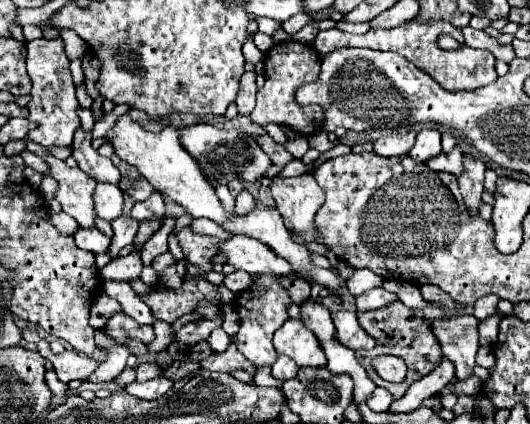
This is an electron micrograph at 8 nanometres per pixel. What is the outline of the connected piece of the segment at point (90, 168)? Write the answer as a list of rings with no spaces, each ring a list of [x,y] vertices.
[[[81,127],[75,133],[73,145],[71,145],[73,157],[79,163],[79,169],[85,171],[89,177],[93,177],[97,183],[109,183],[109,185],[119,185],[119,169],[111,163],[109,157],[101,157],[93,147],[91,147],[91,133],[85,133]]]

